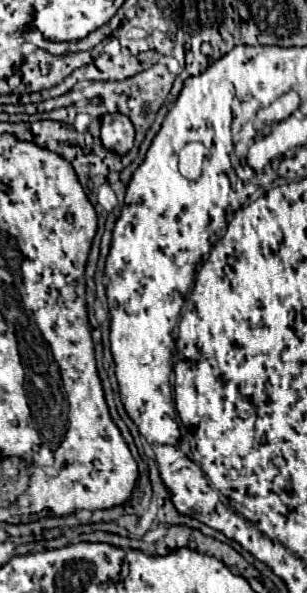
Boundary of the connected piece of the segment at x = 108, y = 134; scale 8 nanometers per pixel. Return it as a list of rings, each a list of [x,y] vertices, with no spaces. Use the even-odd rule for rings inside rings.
[[[109,113],[101,119],[101,141],[105,149],[117,155],[125,155],[133,147],[133,139],[135,129],[125,115]]]

